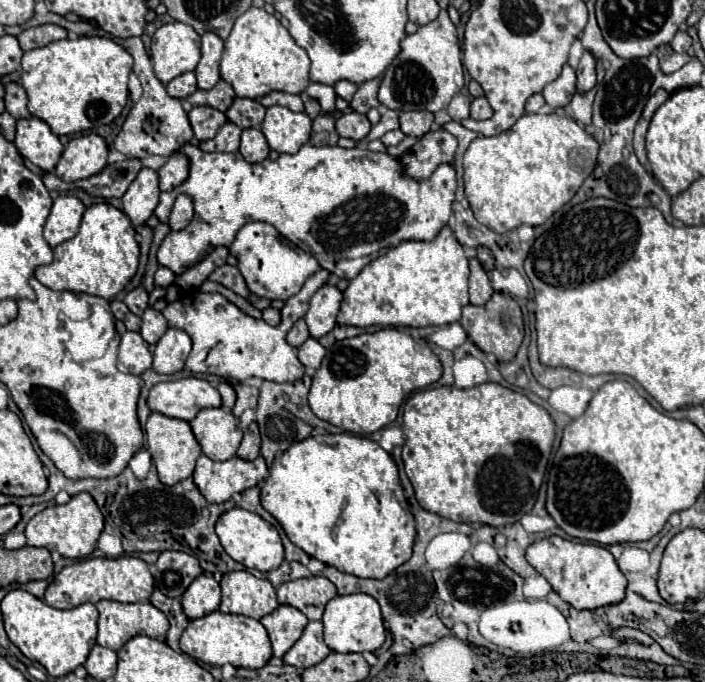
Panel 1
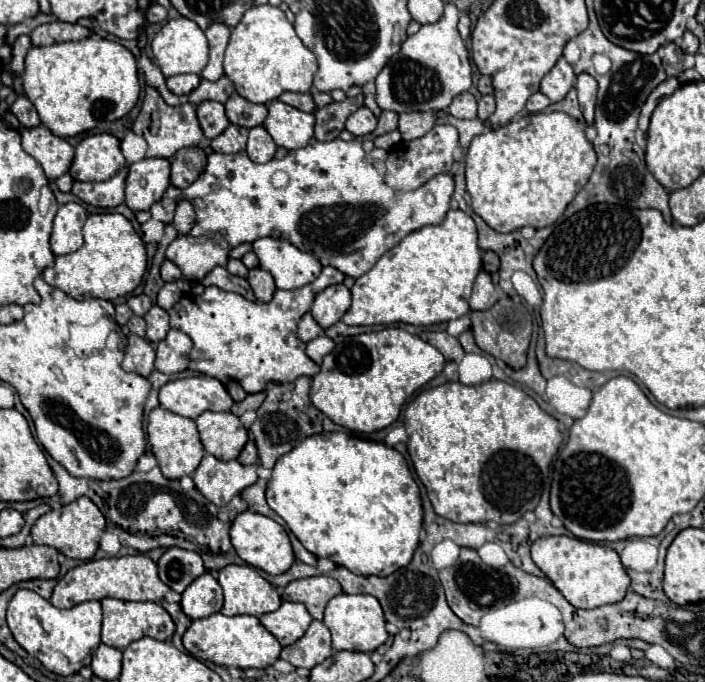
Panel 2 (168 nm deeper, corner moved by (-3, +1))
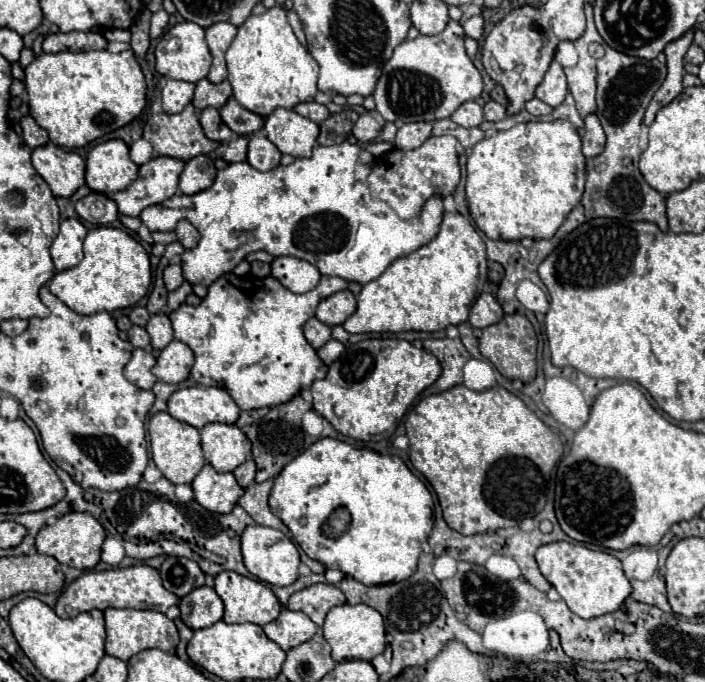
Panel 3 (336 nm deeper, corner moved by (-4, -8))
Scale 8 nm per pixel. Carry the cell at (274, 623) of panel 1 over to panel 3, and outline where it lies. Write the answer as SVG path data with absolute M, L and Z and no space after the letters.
M282 610L276 620L264 626L266 636L286 652L310 640L316 634L316 630L318 626L304 612L292 612L292 610Z

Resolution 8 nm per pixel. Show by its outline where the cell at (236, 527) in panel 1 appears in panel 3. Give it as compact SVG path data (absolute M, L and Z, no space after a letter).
M260 524L248 526L242 534L242 554L248 572L260 578L262 582L268 582L272 586L288 586L298 578L298 566L300 566L298 548L286 534L282 534L276 528L268 528Z

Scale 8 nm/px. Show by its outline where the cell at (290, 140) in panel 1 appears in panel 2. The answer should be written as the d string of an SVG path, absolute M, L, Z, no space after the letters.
M273 101L269 105L269 115L263 123L273 141L289 151L307 145L307 141L313 137L313 125L313 113L299 111L281 101Z

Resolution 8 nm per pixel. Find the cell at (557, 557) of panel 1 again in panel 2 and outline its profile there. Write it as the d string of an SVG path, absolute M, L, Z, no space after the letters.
M557 535L541 537L531 545L533 563L553 581L563 597L579 609L595 609L599 605L617 603L625 597L629 587L629 575L623 569L619 555L605 545L591 543L577 537Z

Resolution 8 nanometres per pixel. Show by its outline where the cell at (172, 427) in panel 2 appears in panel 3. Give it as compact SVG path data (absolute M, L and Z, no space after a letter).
M158 412L150 418L148 434L150 434L152 458L158 466L158 470L172 484L190 484L204 466L204 454L200 448L200 432L194 426L172 418L168 412Z

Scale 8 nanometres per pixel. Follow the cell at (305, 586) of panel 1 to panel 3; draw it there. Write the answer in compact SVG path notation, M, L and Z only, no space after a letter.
M312 584L290 596L288 610L300 610L310 616L318 626L322 626L328 610L342 604L346 604L346 596L336 586Z

